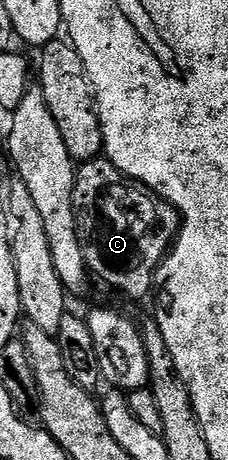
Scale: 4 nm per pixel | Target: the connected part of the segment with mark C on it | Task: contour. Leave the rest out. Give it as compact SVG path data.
M97 159L76 170L74 215L89 270L128 297L151 294L156 270L180 233L180 212L149 185L118 171L112 161Z

